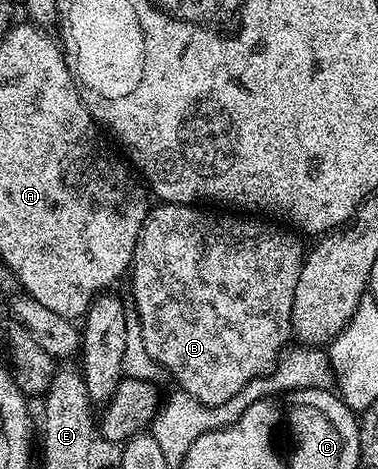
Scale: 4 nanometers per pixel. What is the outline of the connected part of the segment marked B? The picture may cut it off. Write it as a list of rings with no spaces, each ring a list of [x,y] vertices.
[[[161,202],[159,205],[156,206],[153,206],[151,210],[149,210],[146,221],[144,222],[144,224],[142,225],[142,229],[138,233],[138,241],[136,242],[134,257],[132,258],[132,265],[130,268],[130,279],[132,275],[132,303],[134,306],[136,306],[137,316],[135,315],[135,318],[138,320],[140,325],[140,336],[142,337],[142,341],[144,342],[146,353],[152,359],[153,364],[155,364],[157,368],[165,367],[165,369],[168,370],[174,378],[176,378],[176,383],[178,386],[180,386],[177,388],[179,388],[179,390],[183,392],[183,394],[189,395],[192,399],[196,399],[197,402],[201,403],[202,405],[206,405],[207,407],[217,407],[218,405],[222,405],[226,401],[230,401],[230,397],[234,397],[234,393],[238,393],[239,391],[241,391],[241,389],[243,389],[243,387],[246,386],[246,384],[248,384],[250,381],[254,381],[255,379],[259,378],[260,375],[266,375],[270,371],[272,371],[276,365],[276,360],[280,358],[281,352],[283,352],[285,348],[289,346],[290,340],[293,338],[292,310],[294,309],[294,289],[298,289],[298,277],[300,276],[300,270],[304,268],[306,247],[303,247],[303,245],[300,244],[301,236],[299,234],[293,233],[287,226],[281,225],[279,222],[276,221],[265,221],[263,218],[260,217],[245,217],[243,214],[240,213],[228,213],[232,215],[219,215],[219,213],[216,212],[219,210],[208,209],[212,211],[203,211],[203,206],[189,205],[186,203]]]

